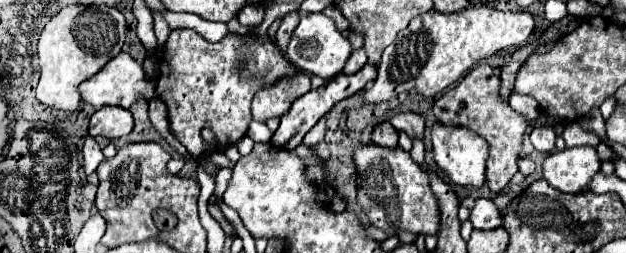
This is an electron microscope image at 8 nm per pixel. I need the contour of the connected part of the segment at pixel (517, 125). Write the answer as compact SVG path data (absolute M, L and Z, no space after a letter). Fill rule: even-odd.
M479 63L453 89L447 89L433 105L433 113L439 123L467 125L487 139L487 143L491 145L491 153L487 159L487 185L495 193L507 187L509 179L517 173L517 159L523 149L523 133L529 125L523 117L519 117L519 113L515 113L505 101L501 101L499 85L501 79L493 73L493 69L487 63Z

